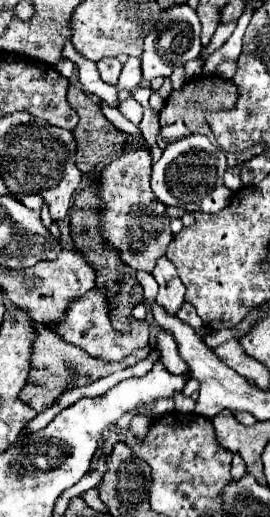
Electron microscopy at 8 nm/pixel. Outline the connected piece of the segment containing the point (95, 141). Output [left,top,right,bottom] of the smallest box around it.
[67,84,125,174]

